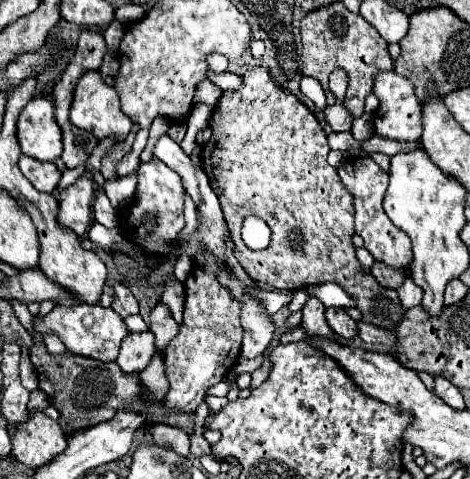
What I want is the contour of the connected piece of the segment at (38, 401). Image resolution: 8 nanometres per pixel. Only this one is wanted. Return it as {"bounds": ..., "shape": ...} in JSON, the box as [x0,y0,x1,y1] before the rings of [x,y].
{"bounds":[27,389,50,410],"shape":[[[36,389],[30,393],[27,410],[45,410],[50,405],[48,397],[40,389]]]}

